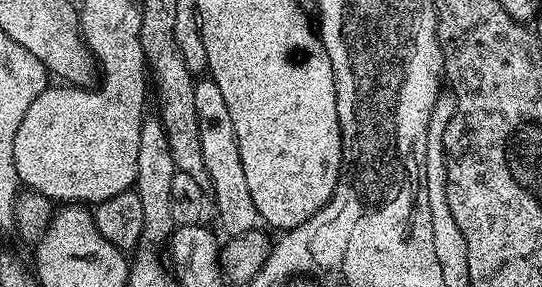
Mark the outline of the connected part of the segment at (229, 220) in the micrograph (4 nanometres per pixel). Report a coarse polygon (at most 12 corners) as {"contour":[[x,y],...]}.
{"contour":[[208,76],[194,81],[199,148],[226,235],[259,219],[235,124]]}

